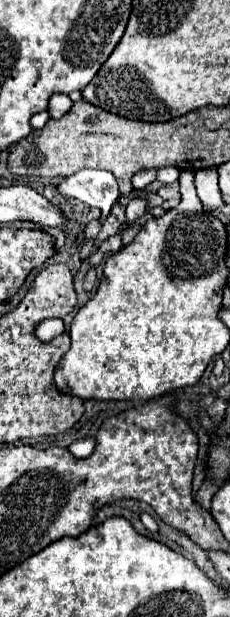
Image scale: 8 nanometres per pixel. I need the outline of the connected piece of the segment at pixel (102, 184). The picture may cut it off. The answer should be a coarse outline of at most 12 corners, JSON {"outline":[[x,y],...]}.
{"outline":[[79,170],[57,186],[59,198],[109,214],[117,180],[107,170]]}

